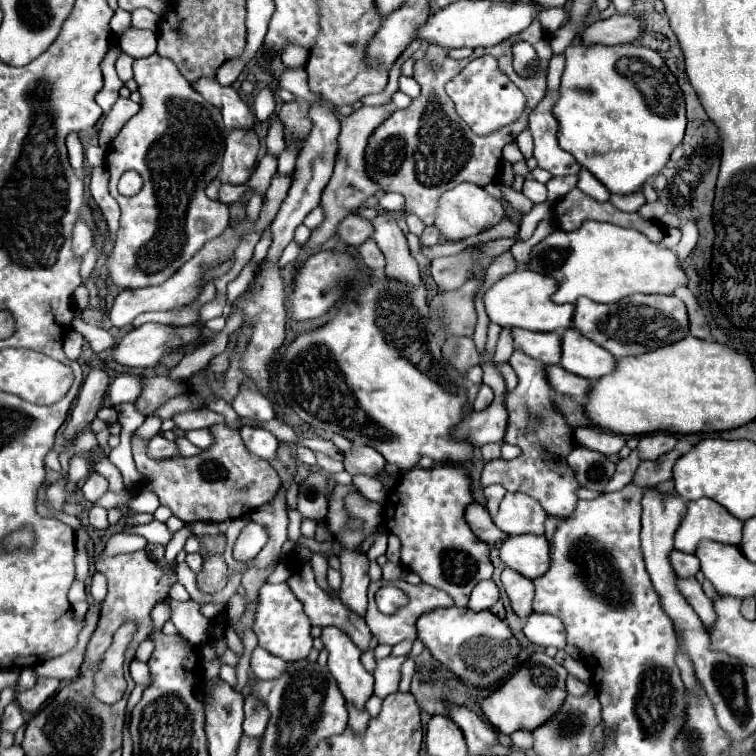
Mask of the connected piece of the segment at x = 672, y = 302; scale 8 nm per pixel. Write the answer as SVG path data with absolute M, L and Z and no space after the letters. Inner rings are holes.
M634 294L622 298L618 304L598 304L588 298L578 298L572 326L582 336L606 348L614 358L624 358L652 352L658 346L668 346L670 342L682 340L688 334L688 314L686 306L674 296Z

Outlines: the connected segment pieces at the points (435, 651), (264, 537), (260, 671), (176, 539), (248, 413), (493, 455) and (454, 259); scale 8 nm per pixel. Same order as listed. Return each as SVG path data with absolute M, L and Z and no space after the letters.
M434 608L416 622L418 640L430 650L430 654L452 670L462 682L478 688L488 688L516 670L516 656L520 652L518 640L510 634L504 620L490 610L472 612L470 608Z
M248 520L248 524L242 528L238 540L236 540L236 546L234 546L234 558L238 562L246 562L246 560L252 560L262 548L264 544L268 542L268 530L254 522L254 520Z
M256 646L252 650L252 656L250 656L250 666L254 670L254 674L260 678L260 680L274 680L274 678L280 678L286 670L288 670L288 662L284 662L282 658L276 658L272 654L268 654L264 648Z
M186 525L173 534L171 540L165 547L164 556L168 562L175 563L176 556L181 550L183 550L187 538L189 538L191 535L192 532Z
M246 382L242 386L240 394L232 402L232 408L238 412L240 418L248 418L248 420L256 420L256 422L274 420L272 404L262 394L256 394L256 388L252 382Z
M484 444L480 448L482 452L482 460L484 462L492 462L492 460L498 460L500 458L500 444Z
M460 252L454 256L444 256L444 258L434 258L430 262L430 272L434 282L446 292L446 290L456 290L460 288L472 270L472 254L470 252Z

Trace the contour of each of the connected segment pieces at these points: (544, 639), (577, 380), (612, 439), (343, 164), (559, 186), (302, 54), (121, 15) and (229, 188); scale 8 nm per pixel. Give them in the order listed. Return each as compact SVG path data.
M530 614L524 624L526 638L536 646L554 646L564 648L566 646L566 630L560 618L548 616L548 614Z
M546 366L546 378L552 390L578 398L584 398L584 394L588 394L588 386L592 384L586 378L566 372L562 366Z
M594 426L574 430L574 442L584 446L584 448L606 454L606 456L608 454L618 454L622 450L622 446L626 444L626 440L622 436L612 434L612 432L604 432L604 430L594 428Z
M384 104L384 106L364 106L360 110L356 110L350 116L340 116L334 106L332 112L338 116L340 124L342 124L342 132L338 136L338 158L336 158L336 166L334 166L334 174L328 182L328 186L322 192L322 210L324 210L324 222L312 230L308 242L304 244L306 248L318 248L322 246L330 236L336 234L336 226L340 224L340 220L348 214L352 214L368 196L372 196L374 192L378 192L378 186L364 174L364 146L368 142L370 132L382 124L390 114L392 114L392 104Z
M554 176L546 184L546 188L548 188L548 202L558 202L560 198L564 198L564 194L574 190L576 184L578 184L578 176Z
M289 44L282 50L281 60L285 67L299 67L307 63L309 52L300 46Z
M118 8L112 20L110 28L115 36L120 37L131 26L131 14L125 10Z
M222 184L220 188L220 200L224 204L232 204L232 202L238 202L244 192L250 190L250 184L240 184L240 186L234 186L234 184Z

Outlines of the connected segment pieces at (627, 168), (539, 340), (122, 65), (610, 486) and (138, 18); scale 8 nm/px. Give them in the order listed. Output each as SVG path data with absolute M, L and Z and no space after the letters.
M572 44L566 48L566 68L560 84L560 100L554 106L554 118L558 120L560 148L570 152L582 168L588 168L610 194L634 194L646 184L648 178L662 172L670 160L672 150L682 142L686 128L686 108L682 90L668 70L658 52L636 46L582 46Z
M514 328L510 334L514 338L516 350L522 350L526 356L540 360L544 364L558 364L560 360L558 332L530 332L524 328Z
M120 54L118 60L116 60L116 72L120 76L122 82L128 82L132 78L132 64L134 64L134 58L130 58L128 54Z
M632 450L628 458L622 458L622 460L618 462L618 466L616 466L616 472L614 472L614 475L608 481L605 492L620 490L620 488L624 488L628 482L632 482L632 476L634 476L636 468L640 466L640 462L642 462L642 458L640 458L640 454L638 454L636 450Z
M138 8L138 10L132 12L132 28L156 32L158 30L158 22L160 22L160 18L148 8Z

